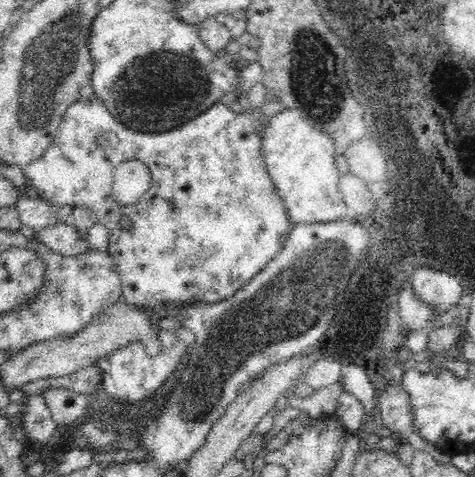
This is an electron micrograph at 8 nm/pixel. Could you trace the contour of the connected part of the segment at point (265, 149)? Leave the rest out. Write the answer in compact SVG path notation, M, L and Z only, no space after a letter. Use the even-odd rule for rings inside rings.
M284 109L269 119L263 132L261 151L290 222L294 225L336 222L347 216L348 207L338 190L340 174L332 137L312 126L300 109Z

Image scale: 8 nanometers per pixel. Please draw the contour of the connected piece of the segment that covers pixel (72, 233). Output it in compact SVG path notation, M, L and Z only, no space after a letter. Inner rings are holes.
M65 220L64 223L53 221L46 228L36 231L32 238L48 246L50 250L66 256L78 256L92 251L84 233L80 233L74 225Z

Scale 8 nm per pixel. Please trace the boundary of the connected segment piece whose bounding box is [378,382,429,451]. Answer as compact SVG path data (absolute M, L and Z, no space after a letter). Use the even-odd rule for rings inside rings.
M401 382L396 386L386 387L378 397L383 428L390 429L399 435L402 441L409 443L417 450L428 450L428 443L419 436L414 427L412 403Z

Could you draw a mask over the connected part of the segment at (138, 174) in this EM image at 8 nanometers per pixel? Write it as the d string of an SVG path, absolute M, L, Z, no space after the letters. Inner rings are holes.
M137 158L124 160L114 170L114 184L112 184L111 196L116 200L116 203L123 207L138 205L140 198L143 198L146 192L148 192L147 190L150 188L151 182L151 172L143 162L140 162Z

